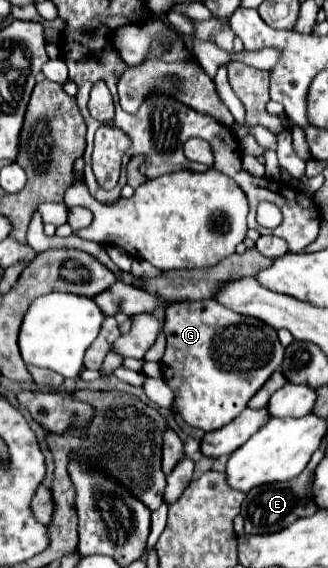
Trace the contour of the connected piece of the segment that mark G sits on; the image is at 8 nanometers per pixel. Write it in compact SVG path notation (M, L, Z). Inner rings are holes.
M186 300L174 302L166 308L166 352L160 360L162 378L174 392L172 414L180 414L182 420L204 432L214 432L232 422L248 404L248 400L262 388L262 384L276 372L284 358L284 346L278 340L274 328L258 318L242 316L230 308L220 306L216 300Z

